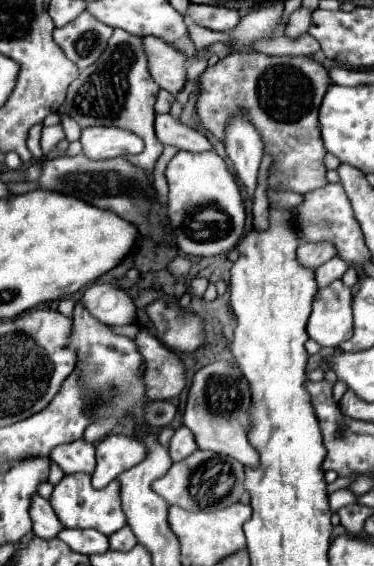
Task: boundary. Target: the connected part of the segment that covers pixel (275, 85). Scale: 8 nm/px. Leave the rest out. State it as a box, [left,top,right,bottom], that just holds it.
[196,54,330,194]

